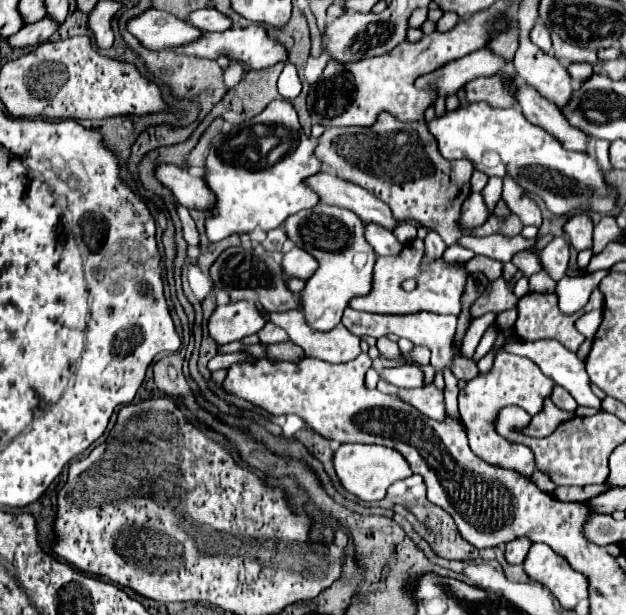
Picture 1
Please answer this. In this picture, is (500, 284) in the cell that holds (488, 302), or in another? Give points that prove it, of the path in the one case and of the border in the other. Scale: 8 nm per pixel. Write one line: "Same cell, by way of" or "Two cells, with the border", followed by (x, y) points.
Same cell, by way of (496, 294)

